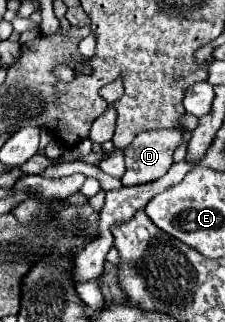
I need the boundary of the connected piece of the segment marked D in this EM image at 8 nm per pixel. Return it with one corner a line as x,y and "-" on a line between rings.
183,128
167,130
145,130
125,148
127,172
123,186
147,184
161,178
171,168
171,154
183,144

